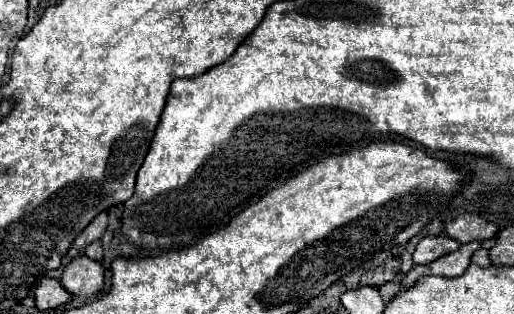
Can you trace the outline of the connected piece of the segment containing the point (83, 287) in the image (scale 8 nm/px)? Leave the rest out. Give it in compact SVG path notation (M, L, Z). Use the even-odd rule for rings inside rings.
M78 255L64 267L62 285L72 295L94 297L96 293L102 291L104 269L98 261L86 255Z

